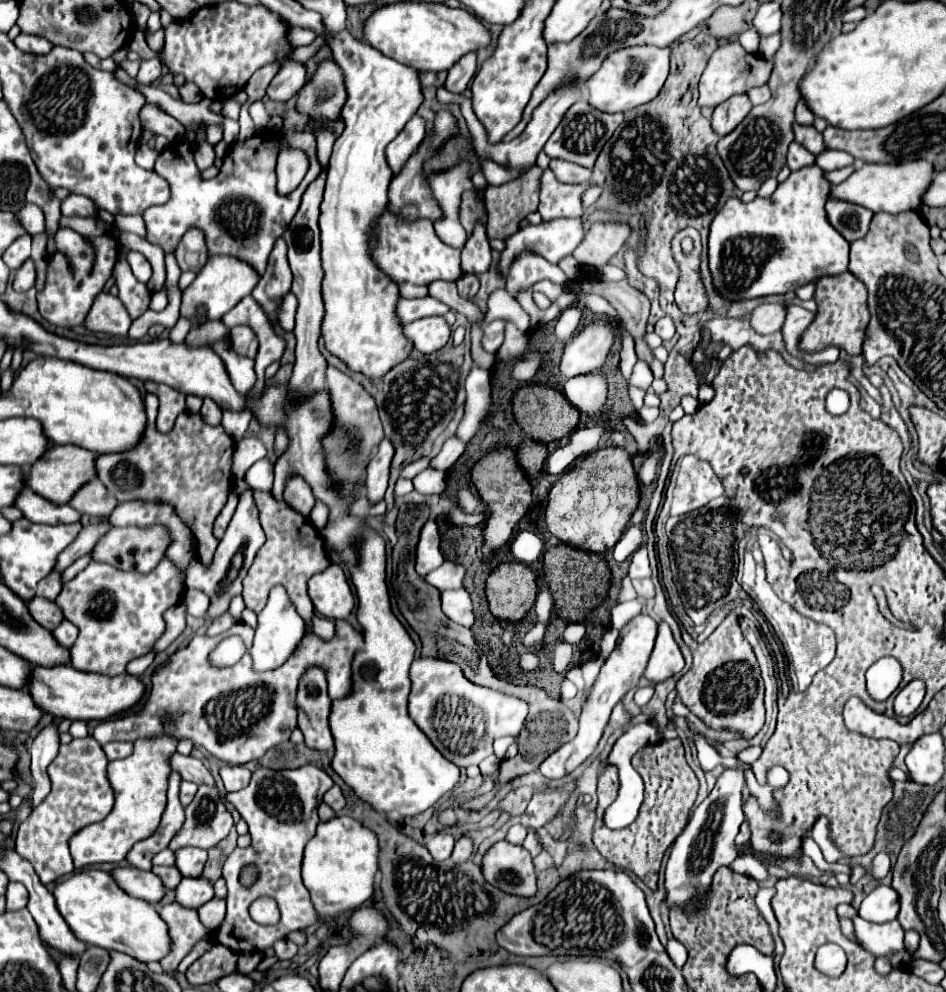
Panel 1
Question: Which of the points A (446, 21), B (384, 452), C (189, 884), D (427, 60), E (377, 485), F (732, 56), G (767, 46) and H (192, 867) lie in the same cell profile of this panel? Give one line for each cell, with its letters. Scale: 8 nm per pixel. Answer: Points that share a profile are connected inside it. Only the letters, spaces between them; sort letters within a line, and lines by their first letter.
A D
B E
C
F
G
H

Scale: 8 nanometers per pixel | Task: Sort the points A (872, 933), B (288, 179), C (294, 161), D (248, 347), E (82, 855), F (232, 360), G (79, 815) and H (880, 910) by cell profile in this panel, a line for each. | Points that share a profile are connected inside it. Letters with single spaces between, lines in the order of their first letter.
A
B C
D
E
F
G
H

